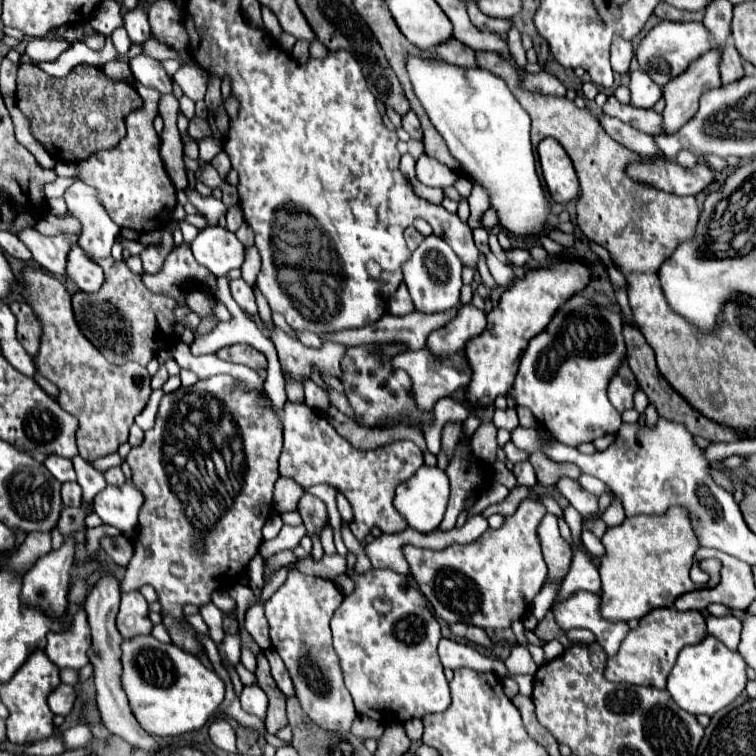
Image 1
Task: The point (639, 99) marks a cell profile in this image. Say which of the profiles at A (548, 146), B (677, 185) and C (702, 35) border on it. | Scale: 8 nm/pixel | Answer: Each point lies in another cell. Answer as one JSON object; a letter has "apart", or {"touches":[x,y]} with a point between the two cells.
{"A":"apart","B":"apart","C":{"touches":[650,77]}}

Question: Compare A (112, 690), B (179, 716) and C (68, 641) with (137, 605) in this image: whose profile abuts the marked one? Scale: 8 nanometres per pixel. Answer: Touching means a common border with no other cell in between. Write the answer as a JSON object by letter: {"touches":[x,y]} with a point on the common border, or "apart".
{"A":{"touches":[116,617]},"B":{"touches":[136,636]},"C":"apart"}

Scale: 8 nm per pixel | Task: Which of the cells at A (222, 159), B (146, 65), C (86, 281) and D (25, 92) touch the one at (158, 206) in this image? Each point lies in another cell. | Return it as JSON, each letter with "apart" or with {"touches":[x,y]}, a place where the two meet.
{"A":"apart","B":{"touches":[148,87]},"C":"apart","D":{"touches":[120,139]}}

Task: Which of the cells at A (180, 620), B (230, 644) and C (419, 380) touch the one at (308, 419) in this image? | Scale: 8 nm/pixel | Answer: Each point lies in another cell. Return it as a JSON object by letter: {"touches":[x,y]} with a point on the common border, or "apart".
{"A":{"touches":[282,432]},"B":"apart","C":"apart"}

